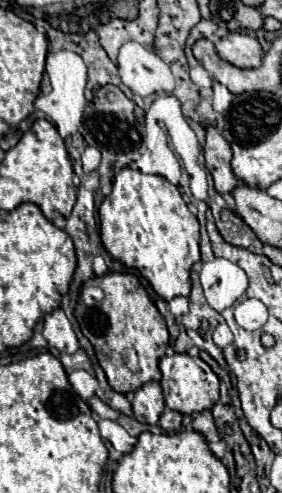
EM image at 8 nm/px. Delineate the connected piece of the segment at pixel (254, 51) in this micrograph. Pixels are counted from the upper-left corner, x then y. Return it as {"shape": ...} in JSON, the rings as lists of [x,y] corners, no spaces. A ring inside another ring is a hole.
{"shape":[[[231,32],[227,36],[223,36],[217,44],[217,54],[237,66],[237,68],[259,68],[261,66],[261,58],[263,58],[263,50],[261,44],[257,42],[257,38],[247,36],[247,34],[239,34],[239,32]]]}

